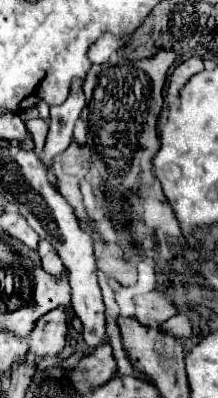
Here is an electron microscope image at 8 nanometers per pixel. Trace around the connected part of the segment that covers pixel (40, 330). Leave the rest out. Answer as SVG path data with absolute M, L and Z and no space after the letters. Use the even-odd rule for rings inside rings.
M59 306L47 312L43 318L39 318L39 322L35 324L35 330L27 338L29 354L57 356L65 346L69 322L71 322L71 312L67 306Z

